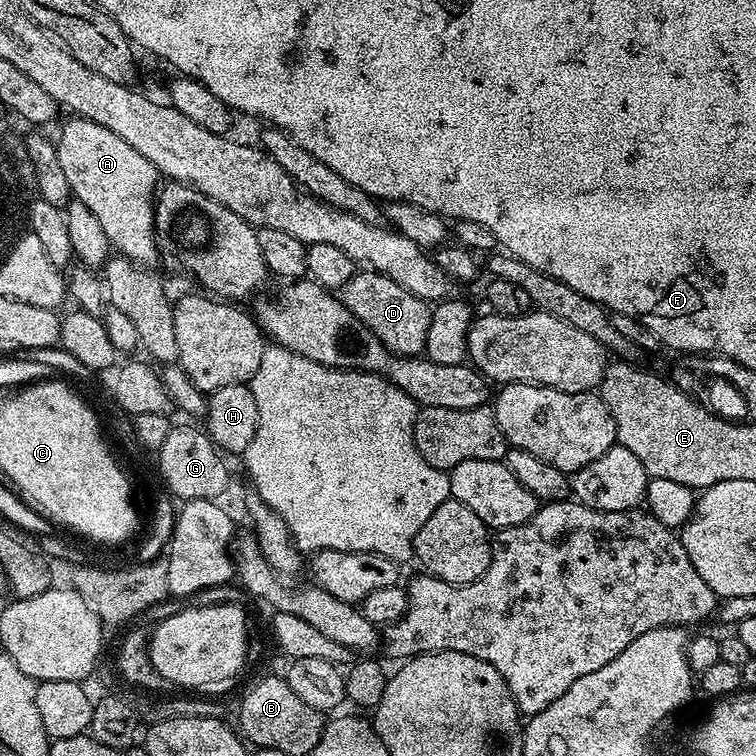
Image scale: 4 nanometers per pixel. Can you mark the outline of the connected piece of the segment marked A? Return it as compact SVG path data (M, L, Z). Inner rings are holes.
M79 118L68 119L72 120L65 122L64 129L61 130L60 136L55 137L55 142L58 162L62 166L62 174L66 174L66 182L70 182L73 197L97 216L109 245L119 255L133 260L135 264L152 266L152 263L158 260L154 223L154 197L158 191L156 168L150 162L146 162L146 158L142 158L142 154L138 154L134 146L129 146L124 139L118 138L114 130L106 130L106 126L98 126L98 122Z

